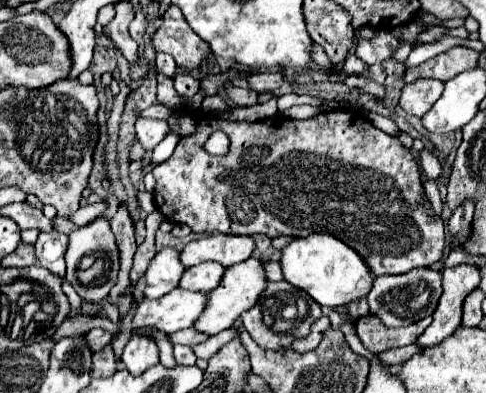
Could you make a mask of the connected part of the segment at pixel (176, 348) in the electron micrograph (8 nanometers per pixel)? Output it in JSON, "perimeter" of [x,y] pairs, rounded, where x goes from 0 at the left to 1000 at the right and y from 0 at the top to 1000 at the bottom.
{"perimeter":[[[356,878],[356,908],[364,924],[377,924],[377,929],[397,929],[405,919],[397,888],[385,878]]]}

